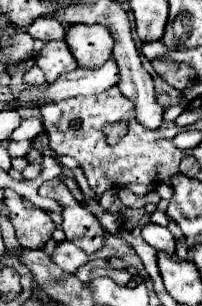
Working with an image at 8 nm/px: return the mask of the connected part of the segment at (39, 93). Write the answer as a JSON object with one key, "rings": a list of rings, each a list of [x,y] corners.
{"rings":[[[110,57],[102,67],[96,69],[76,69],[72,73],[60,75],[60,79],[52,85],[42,87],[30,87],[16,97],[16,105],[20,107],[32,107],[32,105],[44,105],[52,101],[64,101],[78,95],[96,95],[102,93],[114,85],[118,85],[118,65],[116,59]]]}

